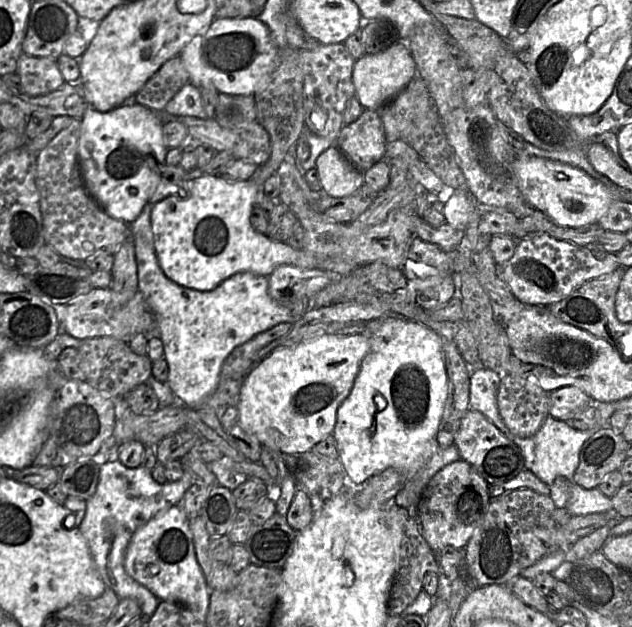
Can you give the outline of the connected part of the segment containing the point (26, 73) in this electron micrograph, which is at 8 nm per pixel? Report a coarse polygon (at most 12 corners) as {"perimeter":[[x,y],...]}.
{"perimeter":[[21,53],[16,73],[29,96],[65,83],[55,58]]}

